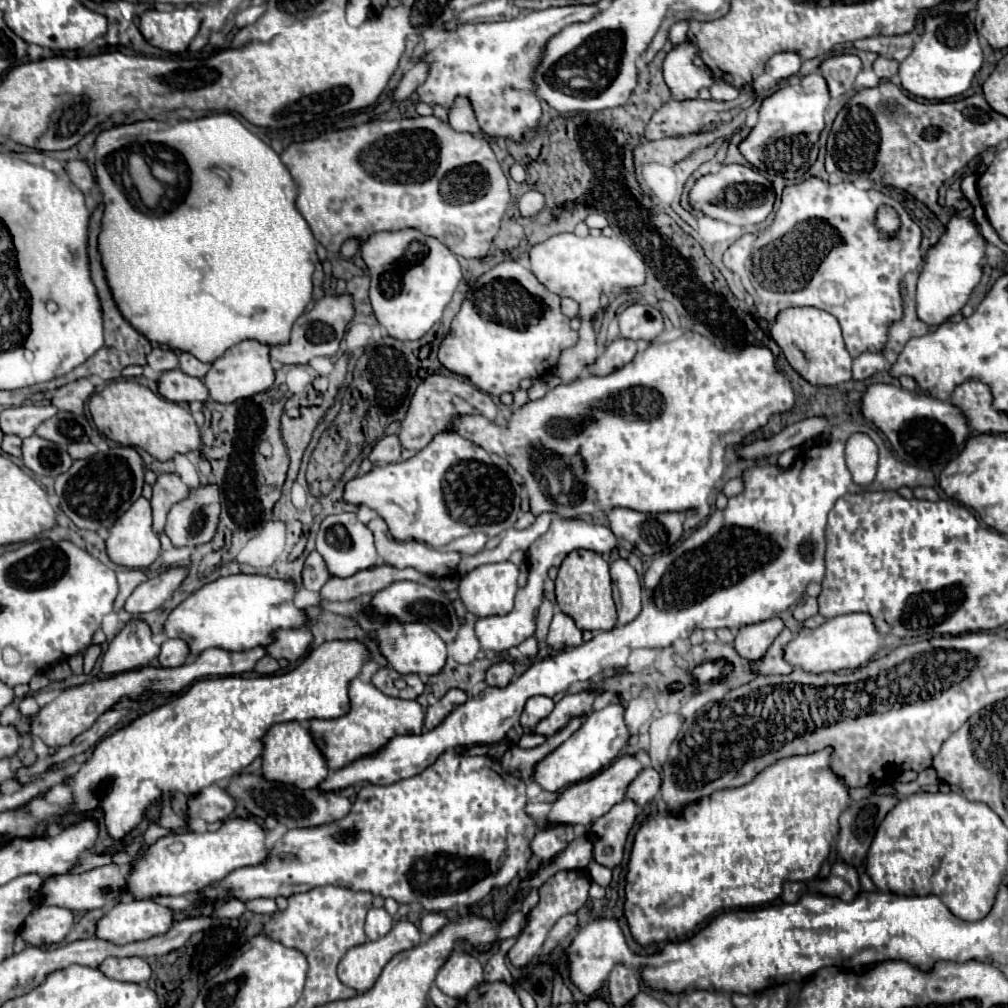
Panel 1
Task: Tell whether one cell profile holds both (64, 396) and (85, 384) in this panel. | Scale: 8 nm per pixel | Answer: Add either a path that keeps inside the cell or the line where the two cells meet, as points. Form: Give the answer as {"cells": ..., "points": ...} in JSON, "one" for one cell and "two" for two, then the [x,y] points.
{"cells":"one","points":[[74,394]]}

